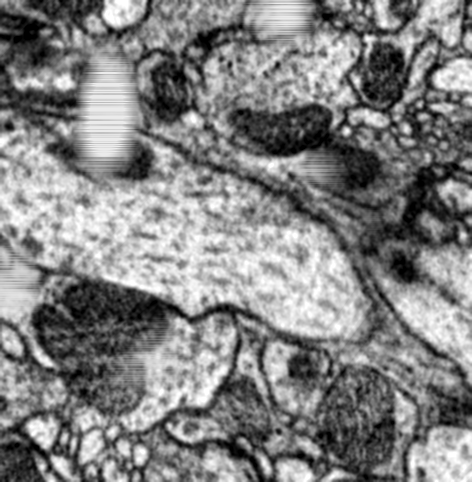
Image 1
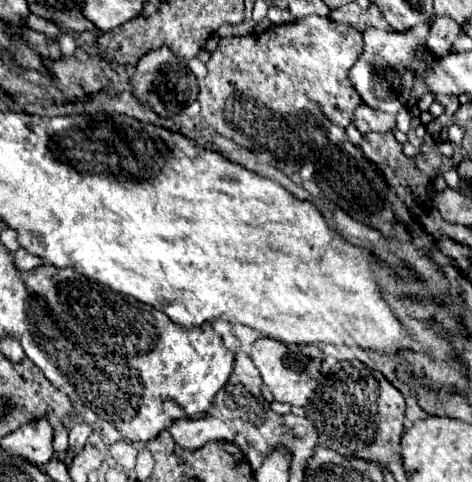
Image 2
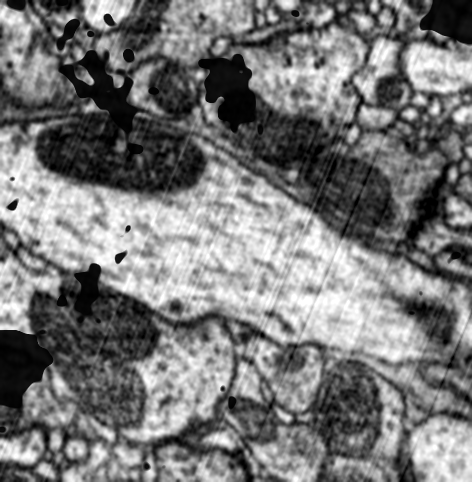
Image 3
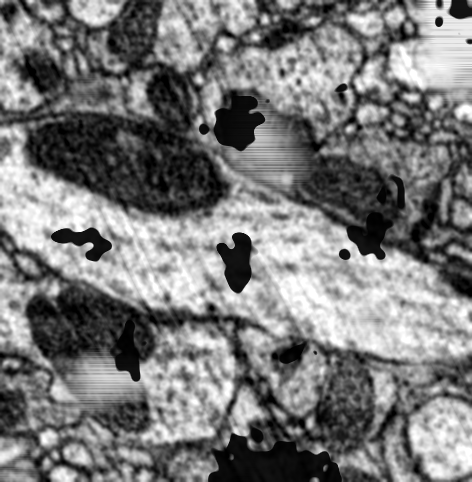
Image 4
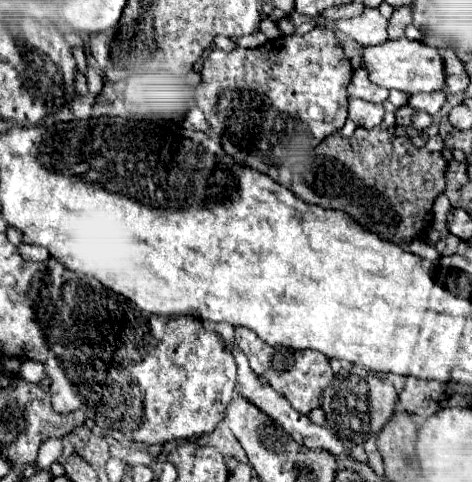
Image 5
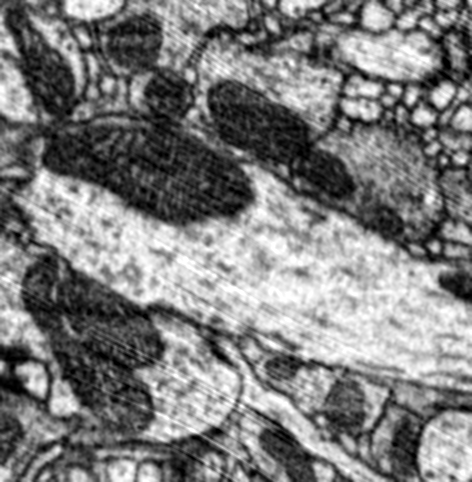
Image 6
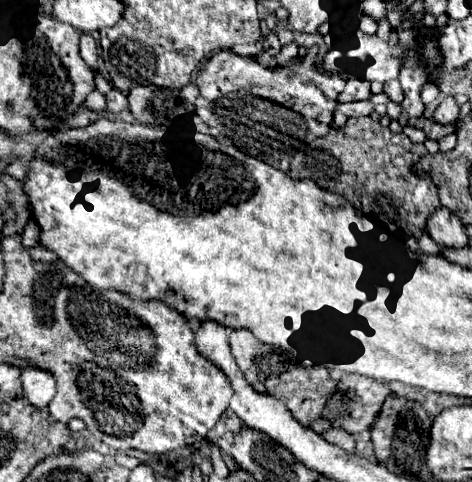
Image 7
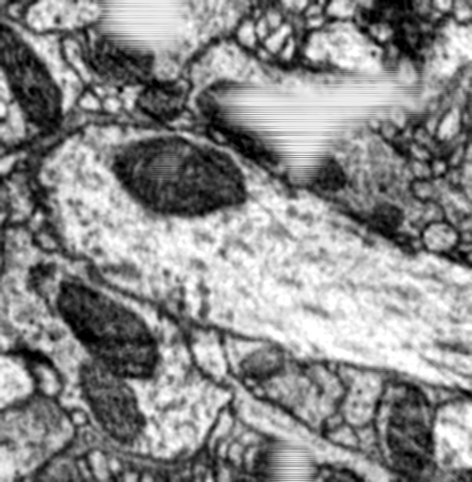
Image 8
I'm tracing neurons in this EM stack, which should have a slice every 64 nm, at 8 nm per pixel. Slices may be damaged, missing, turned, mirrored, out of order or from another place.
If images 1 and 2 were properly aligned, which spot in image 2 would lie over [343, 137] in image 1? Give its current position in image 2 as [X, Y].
[352, 144]

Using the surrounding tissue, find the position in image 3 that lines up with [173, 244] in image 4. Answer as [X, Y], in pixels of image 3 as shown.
[174, 236]

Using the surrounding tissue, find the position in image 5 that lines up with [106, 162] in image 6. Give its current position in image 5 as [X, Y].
[103, 161]

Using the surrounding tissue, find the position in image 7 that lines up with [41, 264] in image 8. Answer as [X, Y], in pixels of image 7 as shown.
[48, 275]

